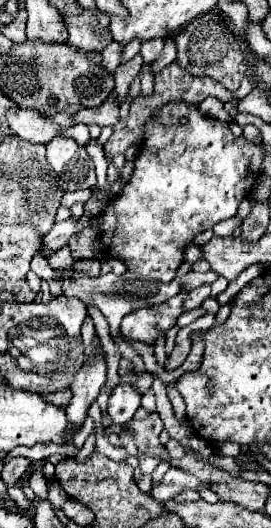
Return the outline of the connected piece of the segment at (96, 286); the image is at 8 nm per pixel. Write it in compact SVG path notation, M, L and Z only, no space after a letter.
M126 271L124 275L116 275L116 273L104 273L104 275L98 275L98 277L90 277L90 275L82 275L78 279L60 279L60 285L62 285L62 295L68 295L68 297L78 297L80 301L84 301L88 307L96 307L100 309L100 313L106 317L108 325L110 325L110 337L114 341L114 345L118 347L118 353L122 359L128 359L132 365L134 365L135 373L142 373L146 371L144 365L144 359L140 353L136 353L136 349L132 345L128 345L124 341L124 337L120 337L118 329L120 329L120 319L128 313L132 313L134 309L140 309L140 307L150 307L150 305L160 305L164 301L168 301L170 297L174 297L176 293L180 293L182 289L194 289L202 283L212 283L216 281L218 275L214 271L208 271L205 273L190 271L182 277L176 277L172 279L170 283L160 283L156 279L140 279L136 273L132 271Z

